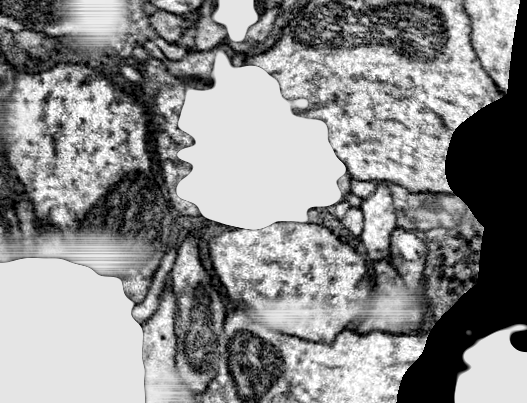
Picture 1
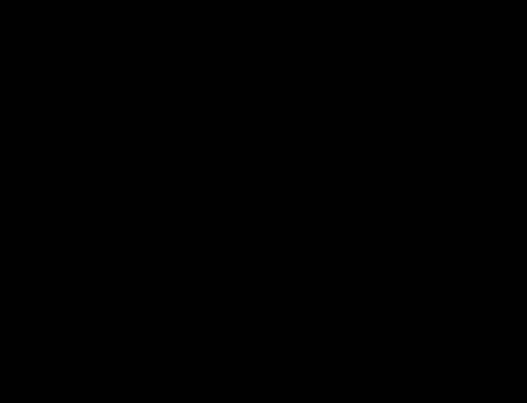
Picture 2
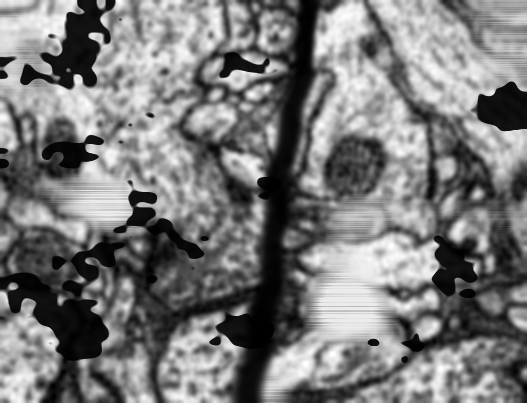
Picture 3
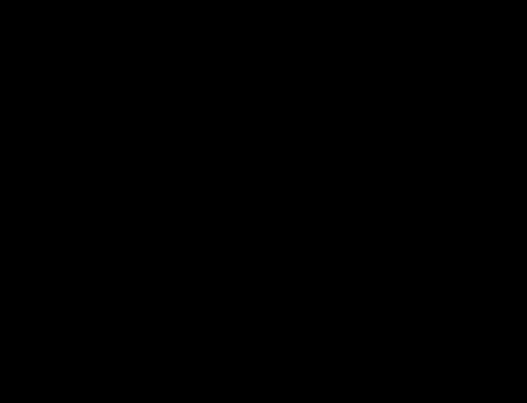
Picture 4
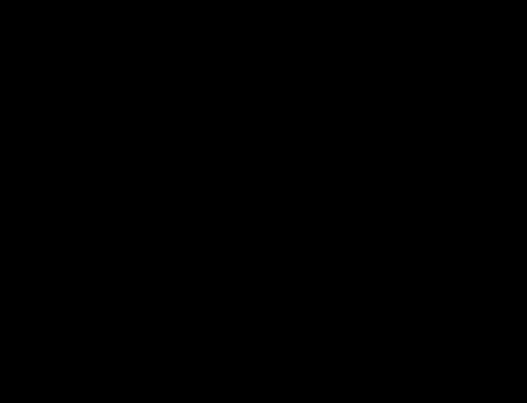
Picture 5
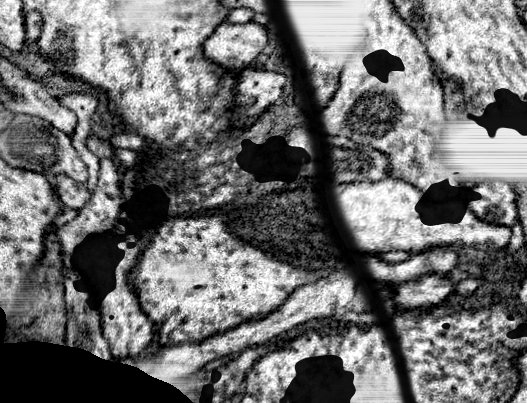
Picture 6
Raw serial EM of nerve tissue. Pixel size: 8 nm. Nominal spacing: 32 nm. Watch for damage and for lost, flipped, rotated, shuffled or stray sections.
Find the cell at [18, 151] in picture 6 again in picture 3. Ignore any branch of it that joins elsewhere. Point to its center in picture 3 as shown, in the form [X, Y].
[41, 262]

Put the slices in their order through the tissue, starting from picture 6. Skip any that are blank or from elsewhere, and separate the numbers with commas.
6, 3, 1

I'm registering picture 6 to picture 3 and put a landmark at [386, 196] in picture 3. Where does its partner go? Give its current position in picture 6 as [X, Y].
[399, 144]

